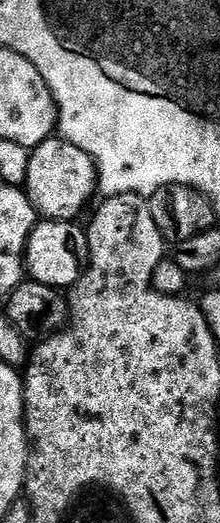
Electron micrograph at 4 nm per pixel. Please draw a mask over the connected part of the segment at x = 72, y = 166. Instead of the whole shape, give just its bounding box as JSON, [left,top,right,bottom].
[25,137,99,220]

